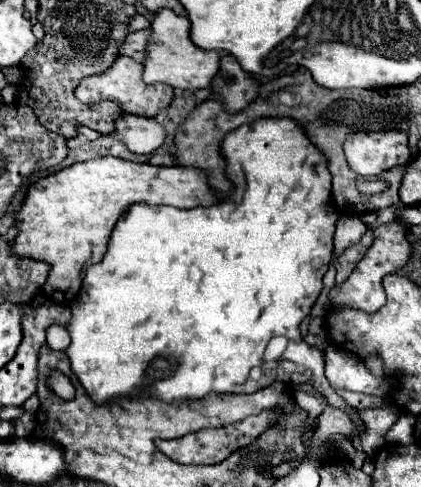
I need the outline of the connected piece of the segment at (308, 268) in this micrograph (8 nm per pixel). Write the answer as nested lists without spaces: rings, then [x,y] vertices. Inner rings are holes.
[[[261,118],[261,120],[255,120],[251,124],[241,126],[237,130],[231,130],[225,136],[221,150],[225,150],[227,178],[233,182],[233,190],[227,198],[219,200],[213,206],[191,208],[191,210],[179,210],[179,208],[171,208],[171,206],[135,204],[135,206],[129,206],[129,210],[125,210],[125,214],[119,218],[119,222],[115,224],[115,228],[111,232],[107,254],[103,256],[103,260],[99,264],[91,266],[87,270],[83,286],[79,290],[79,296],[77,296],[77,306],[71,306],[73,318],[67,324],[67,330],[71,334],[71,346],[67,348],[71,368],[77,374],[83,388],[87,390],[87,394],[91,396],[91,400],[97,404],[105,404],[113,396],[141,396],[141,394],[153,396],[153,398],[159,398],[165,402],[201,400],[211,392],[239,394],[241,390],[237,386],[245,384],[249,380],[249,370],[263,362],[263,352],[265,352],[267,342],[273,336],[285,336],[289,340],[289,346],[283,352],[283,360],[293,362],[293,364],[283,362],[285,374],[281,376],[281,380],[287,382],[291,378],[291,374],[295,374],[295,376],[299,374],[299,376],[303,376],[303,382],[313,384],[315,390],[321,392],[331,406],[343,410],[351,418],[353,430],[349,434],[345,434],[345,438],[355,440],[365,432],[363,420],[359,418],[359,414],[351,406],[345,404],[345,400],[339,394],[335,394],[335,390],[329,386],[327,378],[323,376],[323,368],[325,368],[323,352],[317,348],[309,348],[299,334],[299,322],[311,314],[311,308],[323,290],[321,280],[323,280],[327,266],[333,258],[333,234],[335,234],[335,224],[339,218],[337,206],[329,204],[331,202],[331,174],[327,170],[325,154],[321,154],[321,150],[317,150],[317,146],[313,146],[309,142],[309,138],[305,138],[305,130],[301,130],[301,126],[297,126],[297,122],[293,122],[293,118],[291,120],[289,118]]]

